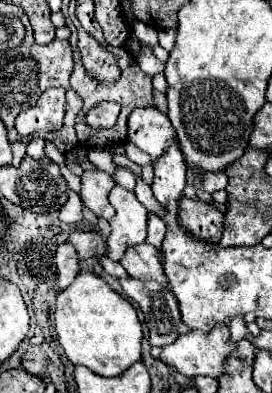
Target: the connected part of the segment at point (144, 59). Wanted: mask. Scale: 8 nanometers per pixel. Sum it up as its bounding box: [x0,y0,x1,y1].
[136,44,165,77]

